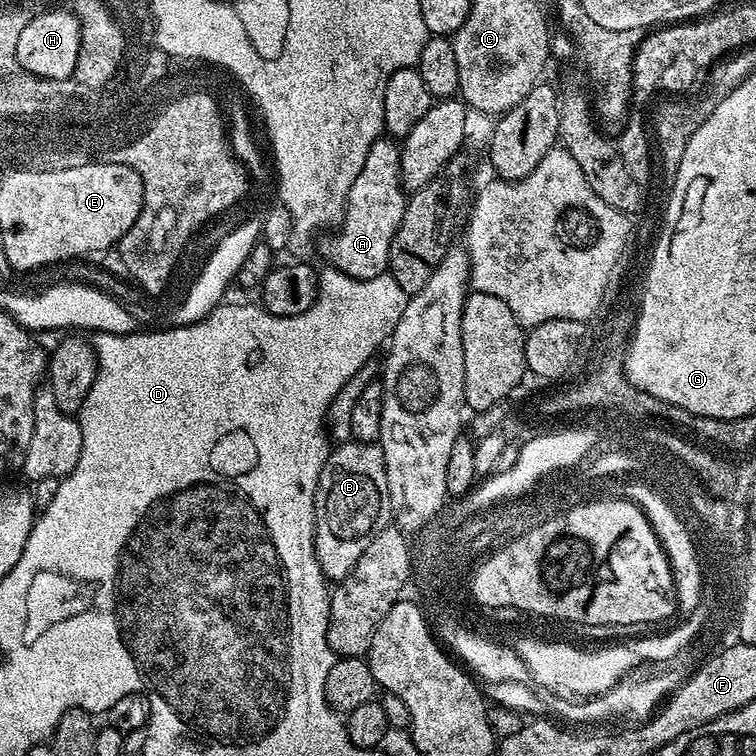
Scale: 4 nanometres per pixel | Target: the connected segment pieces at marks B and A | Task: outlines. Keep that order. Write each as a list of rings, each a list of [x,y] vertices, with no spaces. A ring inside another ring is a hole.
[[[344,442],[333,447],[328,453],[328,461],[322,466],[322,474],[316,483],[316,561],[329,581],[339,582],[354,570],[354,562],[362,558],[366,546],[382,534],[393,523],[392,503],[390,502],[390,486],[386,482],[386,466],[384,452],[379,443],[362,444]]]
[[[381,138],[370,146],[370,154],[350,186],[344,218],[335,229],[336,237],[325,246],[327,263],[353,276],[356,280],[369,280],[388,272],[390,242],[402,222],[406,192],[400,183],[400,144],[392,138]]]

